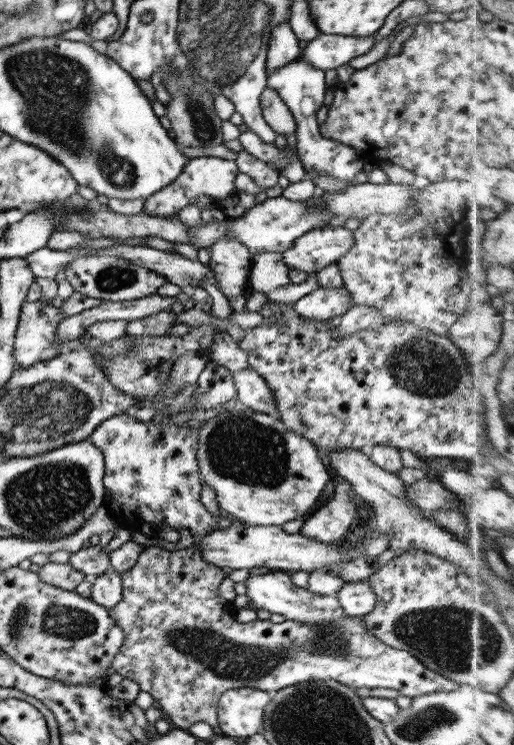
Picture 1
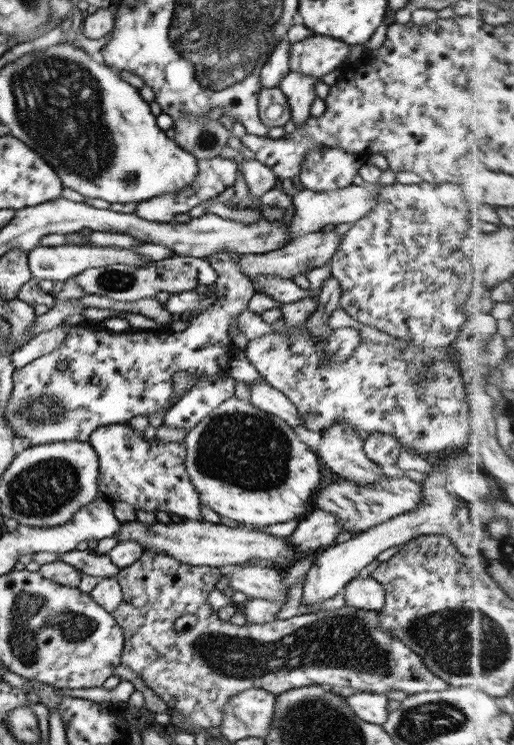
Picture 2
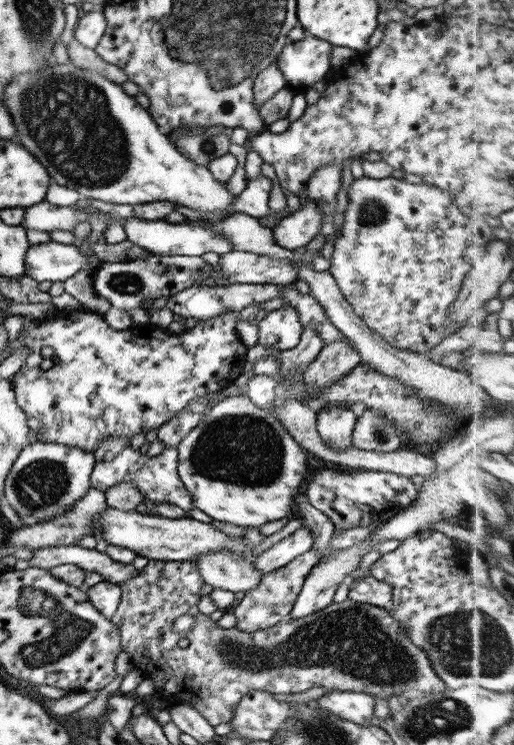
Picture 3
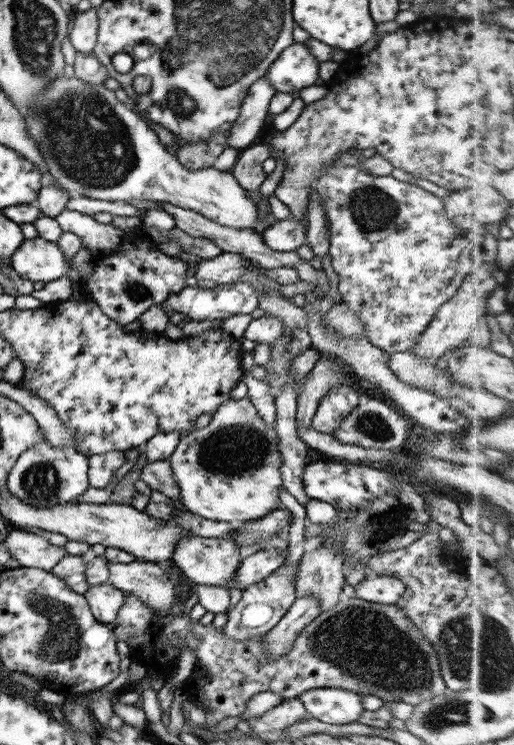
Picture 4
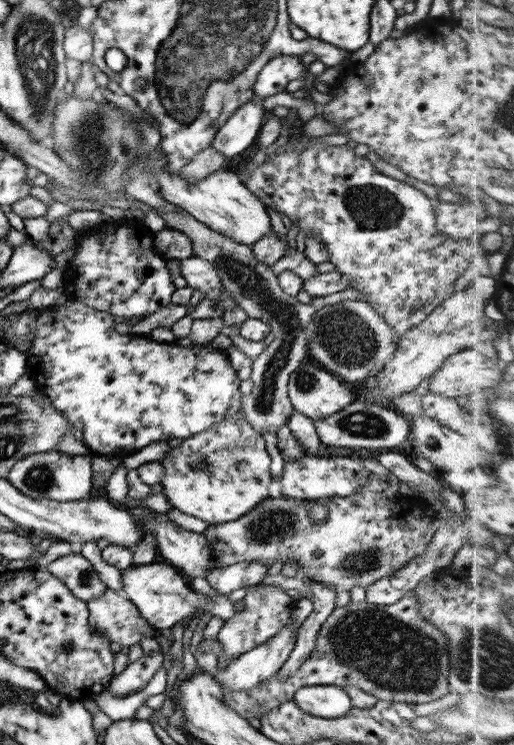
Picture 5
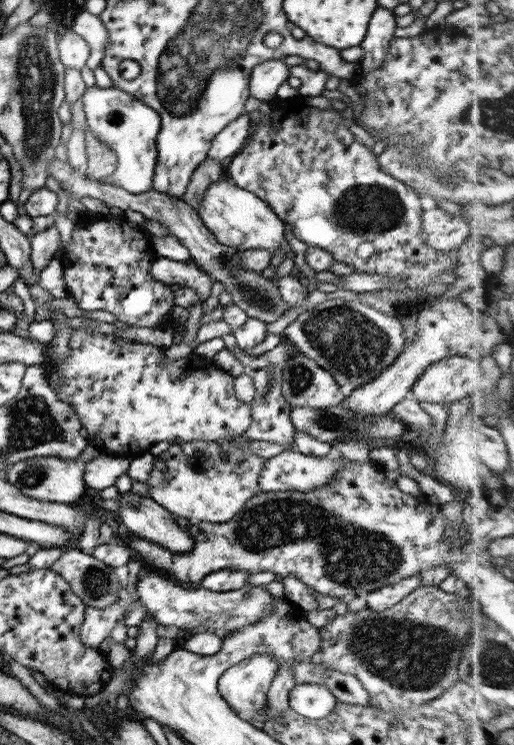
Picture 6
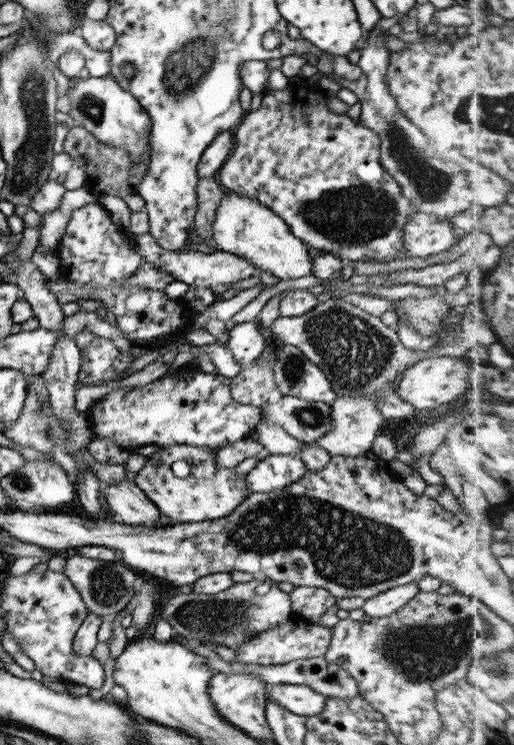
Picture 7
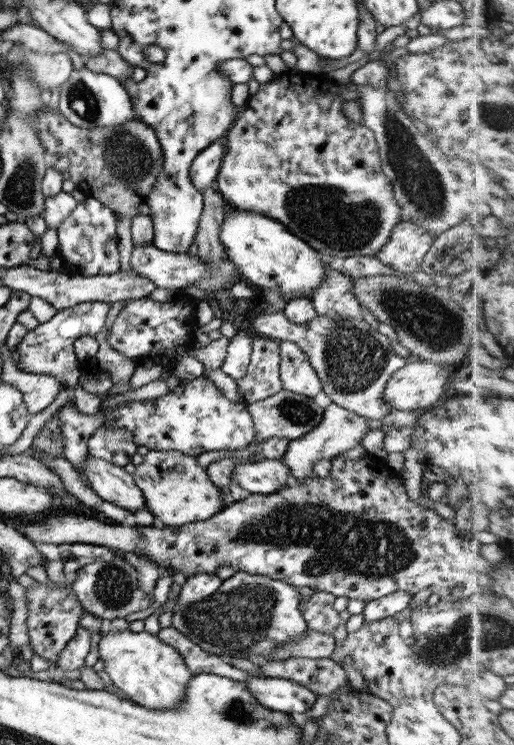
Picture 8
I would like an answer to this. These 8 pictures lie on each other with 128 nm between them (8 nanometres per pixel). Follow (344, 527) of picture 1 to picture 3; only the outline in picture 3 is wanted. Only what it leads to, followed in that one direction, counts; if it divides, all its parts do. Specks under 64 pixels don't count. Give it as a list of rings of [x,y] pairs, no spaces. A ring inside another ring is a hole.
[[[307,525],[279,540],[261,554],[253,556],[251,565],[261,573],[261,576],[287,564],[299,554],[307,552],[313,546],[313,535]]]

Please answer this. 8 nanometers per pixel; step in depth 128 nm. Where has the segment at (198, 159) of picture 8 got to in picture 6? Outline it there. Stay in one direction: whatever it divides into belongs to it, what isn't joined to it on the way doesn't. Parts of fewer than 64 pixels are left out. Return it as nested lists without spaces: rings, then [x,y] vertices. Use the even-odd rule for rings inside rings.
[[[243,112],[234,121],[228,122],[211,139],[206,156],[220,161],[223,158],[231,159],[243,148],[243,144],[247,142],[249,130],[251,130],[251,118]]]

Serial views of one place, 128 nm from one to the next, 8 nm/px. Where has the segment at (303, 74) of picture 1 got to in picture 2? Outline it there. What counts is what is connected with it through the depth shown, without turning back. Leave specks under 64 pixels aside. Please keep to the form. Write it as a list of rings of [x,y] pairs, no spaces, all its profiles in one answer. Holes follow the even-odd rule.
[[[287,71],[287,74],[279,81],[279,90],[285,94],[290,108],[290,118],[294,126],[305,126],[305,120],[309,119],[309,106],[315,100],[315,86],[317,79],[303,75],[295,71]],[[313,147],[299,165],[299,180],[305,189],[328,191],[351,184],[366,156],[337,147]]]

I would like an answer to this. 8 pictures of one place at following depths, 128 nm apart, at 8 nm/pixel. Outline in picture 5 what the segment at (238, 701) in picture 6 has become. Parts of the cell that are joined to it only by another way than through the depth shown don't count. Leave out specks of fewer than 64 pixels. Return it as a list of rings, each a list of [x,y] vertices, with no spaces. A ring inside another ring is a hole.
[[[301,598],[301,600],[296,601],[294,609],[291,611],[291,621],[287,625],[283,625],[271,639],[267,639],[263,644],[259,644],[259,646],[240,654],[232,662],[228,662],[223,670],[218,670],[214,676],[216,681],[221,683],[225,689],[250,691],[251,687],[257,685],[257,683],[261,683],[273,676],[273,673],[277,673],[279,668],[283,666],[283,662],[287,660],[289,652],[293,650],[297,630],[299,630],[299,626],[301,626],[301,623],[309,616],[311,611],[312,602],[310,600]]]

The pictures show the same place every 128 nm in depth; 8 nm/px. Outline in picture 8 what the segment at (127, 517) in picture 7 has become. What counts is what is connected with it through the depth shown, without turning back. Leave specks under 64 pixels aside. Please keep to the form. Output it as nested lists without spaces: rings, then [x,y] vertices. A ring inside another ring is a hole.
[[[89,453],[81,460],[81,473],[87,484],[102,501],[111,502],[131,513],[145,510],[143,493],[135,486],[132,475],[123,467],[95,458]]]

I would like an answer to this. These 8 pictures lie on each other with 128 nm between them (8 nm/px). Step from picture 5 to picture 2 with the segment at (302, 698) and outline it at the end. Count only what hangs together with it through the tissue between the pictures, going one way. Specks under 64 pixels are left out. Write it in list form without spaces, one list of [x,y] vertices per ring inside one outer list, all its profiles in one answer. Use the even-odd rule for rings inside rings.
[[[356,692],[350,696],[343,697],[349,709],[358,716],[360,720],[370,724],[383,725],[387,719],[388,696],[370,692]]]

